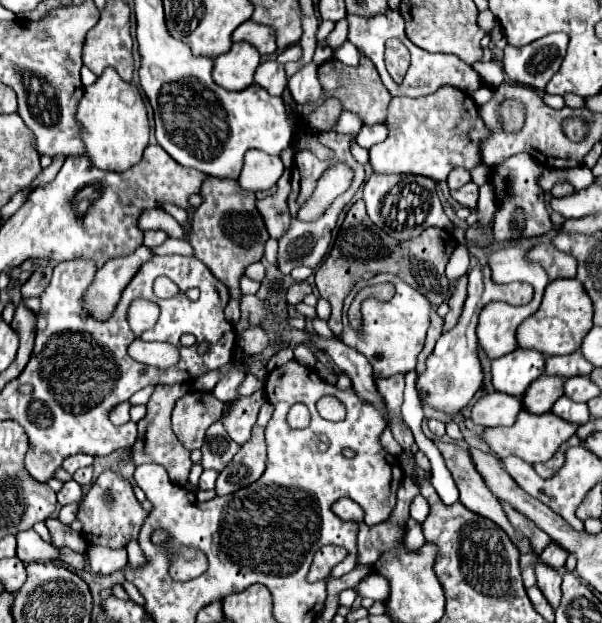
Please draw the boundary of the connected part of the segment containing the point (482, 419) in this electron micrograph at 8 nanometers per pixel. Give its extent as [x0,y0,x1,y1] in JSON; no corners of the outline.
[472,393,522,427]

